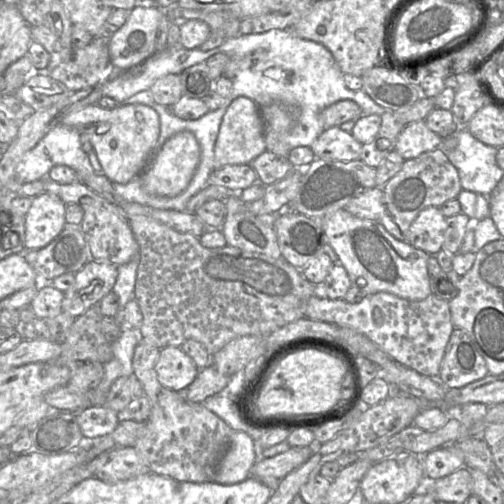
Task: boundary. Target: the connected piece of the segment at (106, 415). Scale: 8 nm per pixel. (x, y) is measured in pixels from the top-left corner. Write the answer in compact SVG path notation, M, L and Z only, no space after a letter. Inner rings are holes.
M89 406L75 415L86 441L113 432L123 417L122 414L106 406Z

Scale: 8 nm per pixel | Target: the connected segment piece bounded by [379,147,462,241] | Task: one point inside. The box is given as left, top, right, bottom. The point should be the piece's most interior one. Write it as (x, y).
(430, 179)

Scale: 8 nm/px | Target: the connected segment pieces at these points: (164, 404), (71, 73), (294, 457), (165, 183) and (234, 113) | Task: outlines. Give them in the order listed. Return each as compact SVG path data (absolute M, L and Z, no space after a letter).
M144 340L135 346L133 375L140 381L144 395L150 401L150 416L144 434L133 447L154 474L194 483L212 481L235 430L202 403L188 402L180 393L160 384L155 371L160 350L152 342Z
M46 24L31 27L31 37L49 53L49 63L44 73L64 84L71 92L102 85L116 73L110 61L108 40L95 37L83 48L65 48Z
M291 447L286 452L264 458L253 466L250 477L257 479L275 477L281 480L291 471L302 465L314 452L314 447Z
M181 131L174 134L155 152L150 164L141 173L143 189L152 195L173 197L180 194L190 183L200 157L200 146L193 133Z
M237 97L228 106L221 121L214 148L214 168L226 165L250 165L260 154L266 151L264 126L260 107L247 97Z

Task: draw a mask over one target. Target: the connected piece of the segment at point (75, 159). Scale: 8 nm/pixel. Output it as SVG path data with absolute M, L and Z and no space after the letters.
M61 123L54 124L37 145L23 155L16 167L16 176L21 185L28 184L45 179L50 169L56 165L68 166L75 170L78 175L95 174L88 154L81 148L80 133Z

